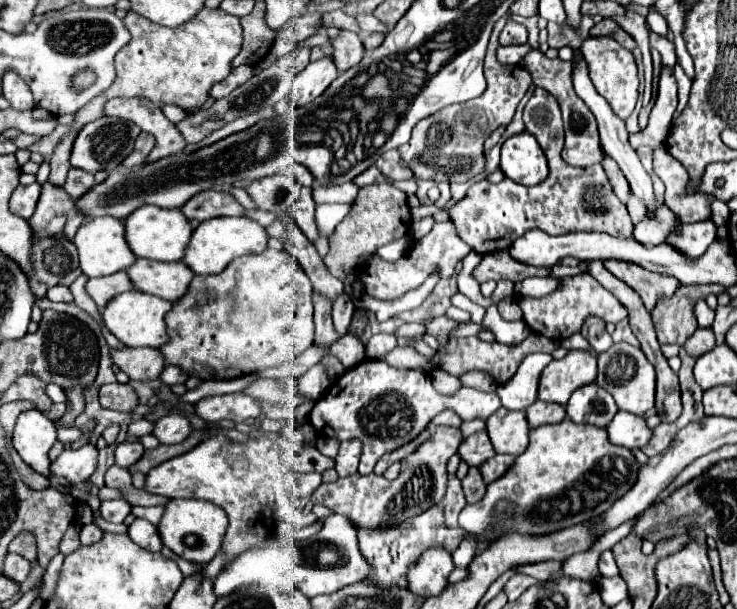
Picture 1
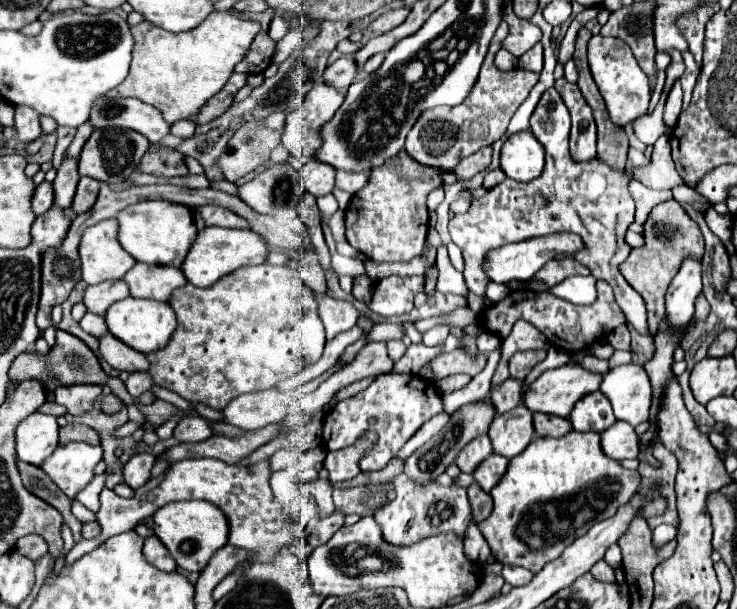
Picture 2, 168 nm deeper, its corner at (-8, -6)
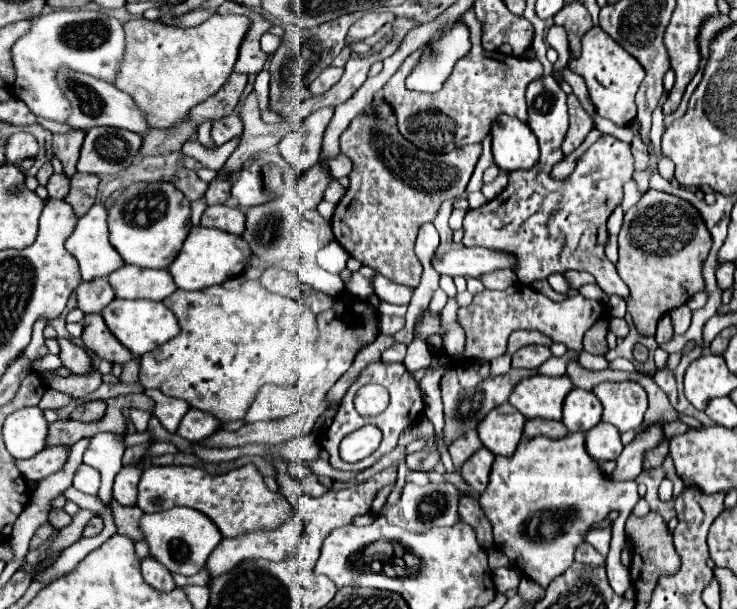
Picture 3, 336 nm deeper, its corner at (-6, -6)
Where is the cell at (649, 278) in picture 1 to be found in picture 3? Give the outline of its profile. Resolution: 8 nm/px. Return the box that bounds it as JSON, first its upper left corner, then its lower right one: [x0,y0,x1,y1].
[617,190,711,336]

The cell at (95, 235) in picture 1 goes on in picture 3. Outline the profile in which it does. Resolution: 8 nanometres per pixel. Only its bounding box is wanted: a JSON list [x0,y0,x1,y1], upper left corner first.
[65,204,125,280]

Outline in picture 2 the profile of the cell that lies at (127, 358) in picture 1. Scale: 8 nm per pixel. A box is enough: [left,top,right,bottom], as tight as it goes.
[99,332,149,372]

